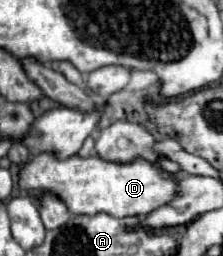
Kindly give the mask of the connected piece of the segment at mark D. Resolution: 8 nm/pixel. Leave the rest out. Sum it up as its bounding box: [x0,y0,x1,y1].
[19,153,179,219]

